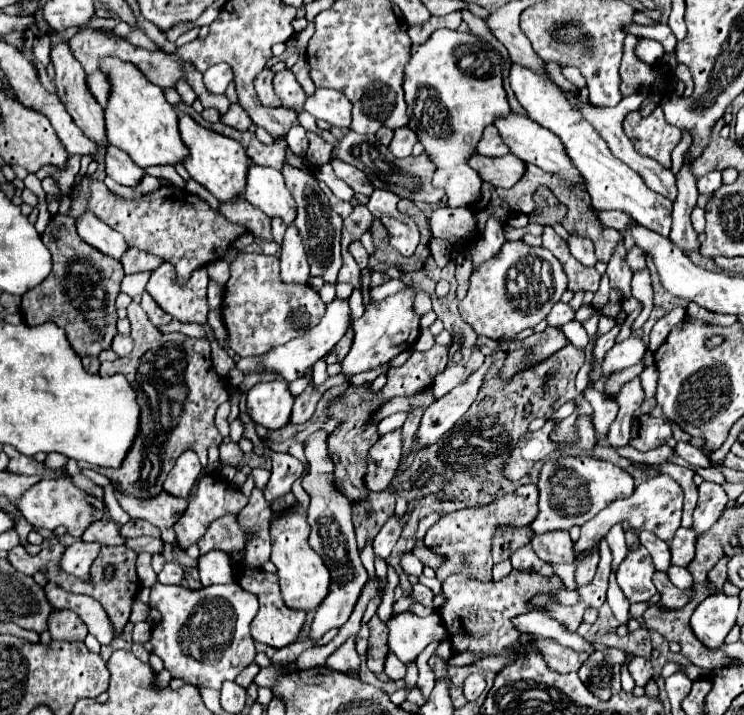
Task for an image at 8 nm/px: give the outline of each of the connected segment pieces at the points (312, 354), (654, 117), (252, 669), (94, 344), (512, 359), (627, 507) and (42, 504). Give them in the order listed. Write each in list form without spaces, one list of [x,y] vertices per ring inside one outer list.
[[[334,299],[334,301],[328,305],[328,309],[326,309],[324,319],[322,319],[316,327],[312,327],[308,333],[304,333],[302,337],[292,339],[292,341],[288,341],[288,343],[284,343],[284,345],[280,345],[280,347],[274,347],[274,349],[270,349],[270,351],[264,353],[264,355],[244,357],[244,359],[240,359],[240,361],[236,363],[236,367],[238,367],[244,375],[248,375],[248,373],[264,373],[266,369],[272,369],[272,371],[276,371],[282,379],[286,379],[288,383],[292,383],[294,379],[302,377],[304,371],[310,369],[320,357],[324,357],[324,355],[340,341],[340,337],[346,333],[348,327],[350,327],[350,307],[348,307],[348,301]]]
[[[658,105],[650,115],[640,115],[640,111],[632,111],[624,117],[624,131],[628,139],[634,141],[638,153],[652,157],[666,169],[670,169],[670,151],[680,141],[682,133],[678,127],[670,125],[664,119],[664,111]]]
[[[250,663],[246,669],[242,669],[240,677],[236,677],[236,683],[242,687],[248,687],[252,683],[252,679],[258,675],[258,671],[260,671],[260,667],[256,663]]]
[[[56,215],[50,221],[50,227],[54,231],[48,233],[48,227],[46,227],[46,231],[42,233],[42,241],[52,253],[54,267],[52,267],[52,273],[36,289],[30,289],[28,293],[24,293],[24,297],[22,297],[22,317],[24,317],[26,325],[40,325],[44,321],[54,319],[54,323],[66,331],[66,337],[68,337],[68,341],[70,341],[70,345],[72,345],[72,349],[76,351],[78,357],[98,357],[102,351],[110,349],[112,339],[118,333],[116,331],[118,317],[116,317],[116,309],[114,309],[114,299],[120,291],[120,281],[124,277],[122,265],[120,265],[120,261],[100,253],[98,249],[94,249],[86,241],[80,241],[72,217]]]
[[[546,327],[542,333],[534,333],[526,339],[498,339],[498,343],[508,347],[504,367],[500,369],[500,379],[510,381],[516,373],[546,361],[570,341],[560,327]]]
[[[664,475],[650,477],[648,481],[644,481],[642,485],[638,485],[628,499],[614,501],[612,505],[608,505],[606,509],[602,509],[596,517],[592,517],[586,525],[582,525],[580,527],[580,539],[574,541],[574,553],[576,555],[584,553],[588,547],[592,547],[594,543],[598,543],[598,539],[604,537],[614,523],[620,523],[620,521],[629,522],[634,531],[650,531],[658,539],[662,539],[662,541],[668,543],[668,541],[672,541],[676,529],[680,527],[682,499],[684,499],[682,489],[680,489],[680,485],[672,477],[664,477]]]
[[[60,475],[56,479],[40,479],[36,485],[32,485],[22,499],[18,501],[18,511],[36,527],[36,529],[56,529],[58,525],[64,525],[70,535],[80,537],[84,529],[92,523],[102,519],[104,515],[104,503],[88,493],[82,493],[70,477]]]

